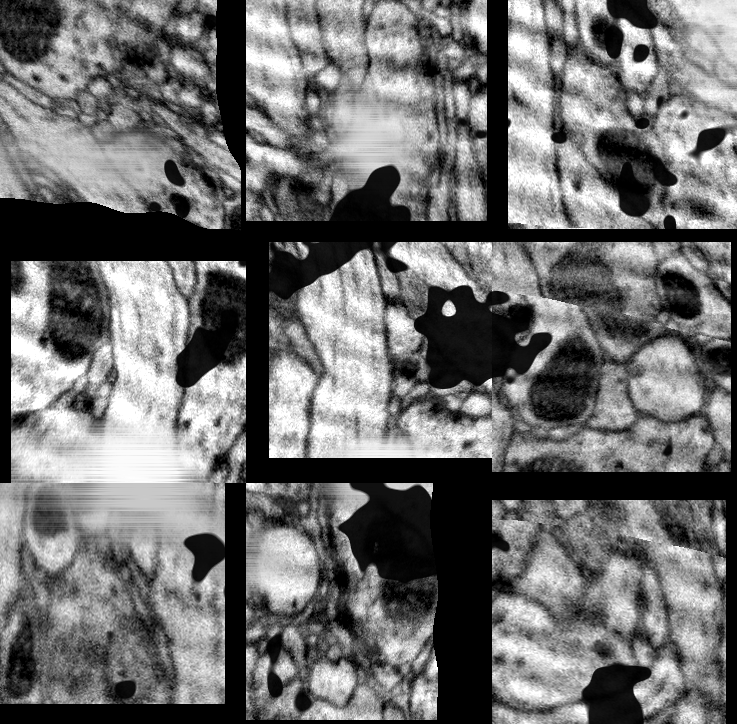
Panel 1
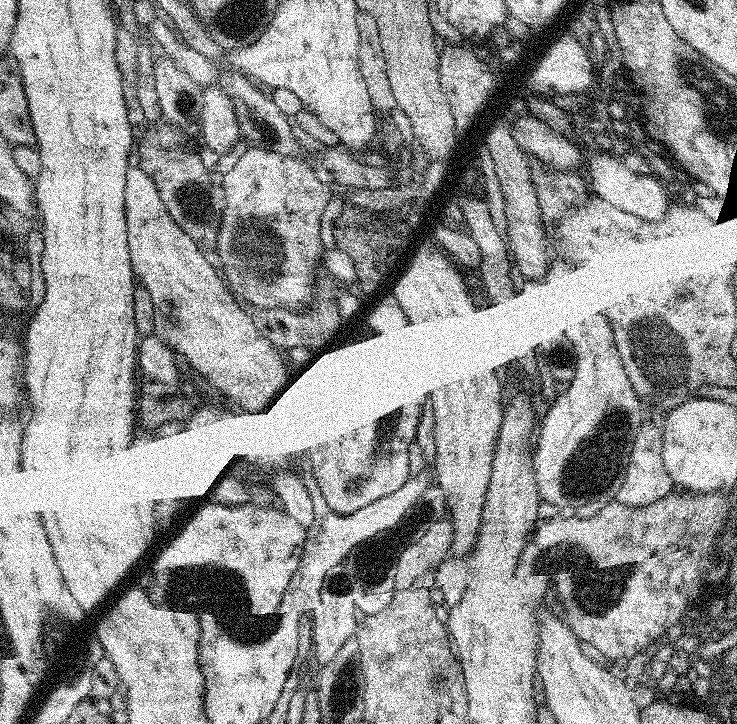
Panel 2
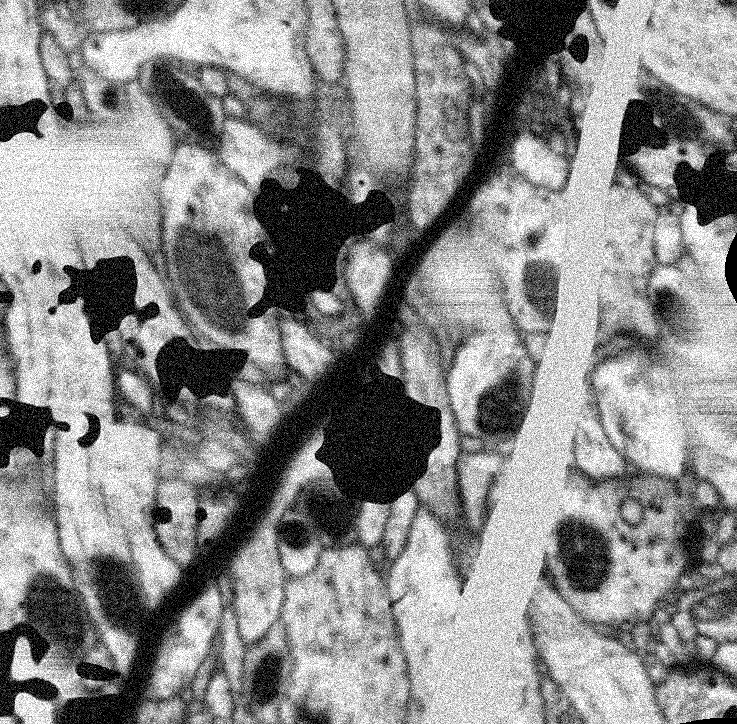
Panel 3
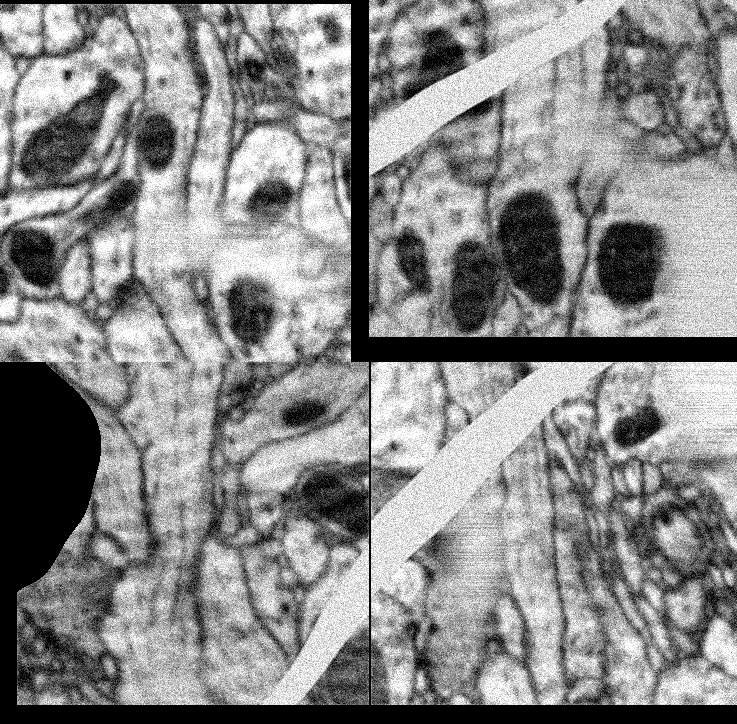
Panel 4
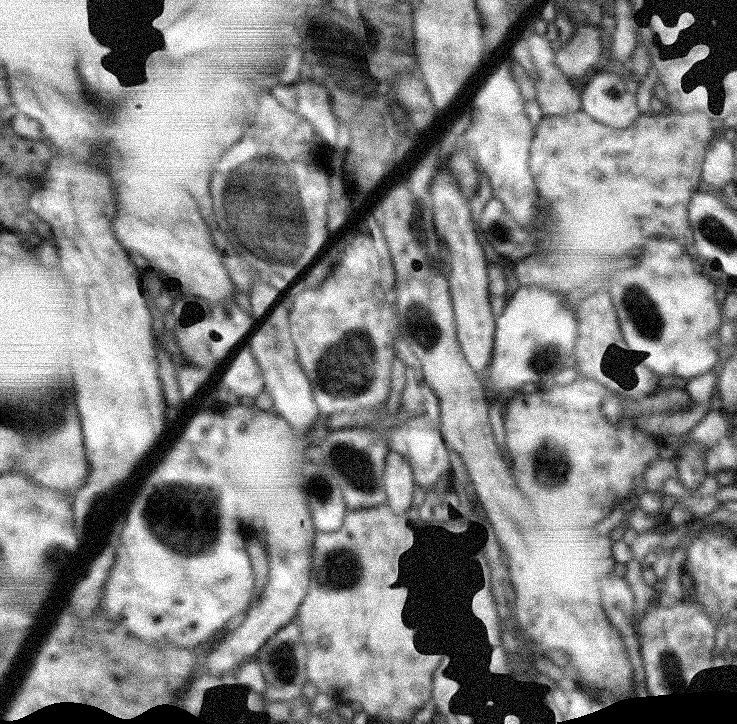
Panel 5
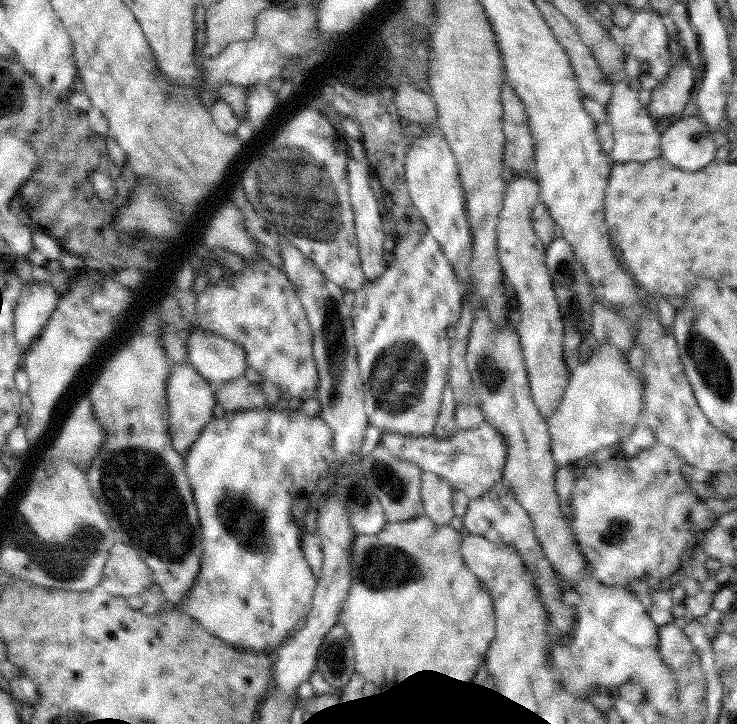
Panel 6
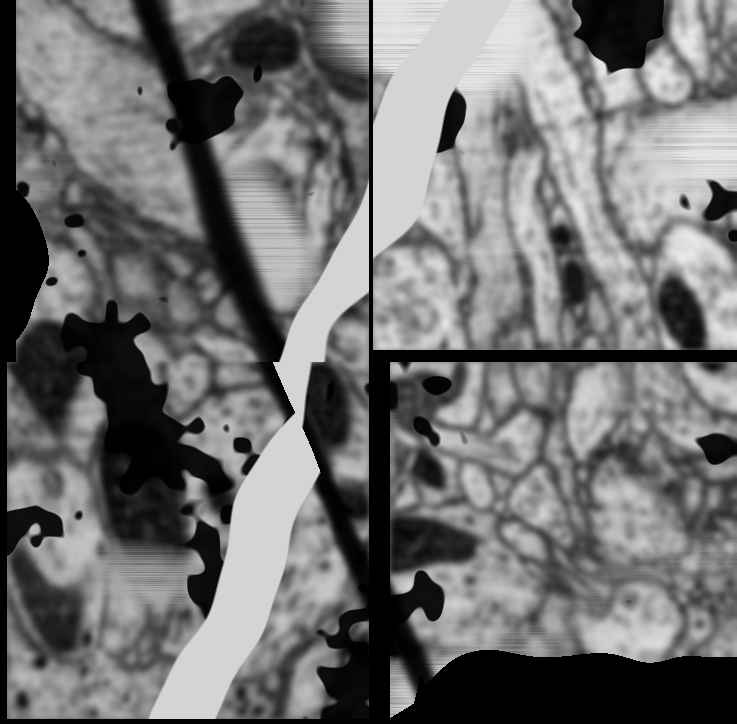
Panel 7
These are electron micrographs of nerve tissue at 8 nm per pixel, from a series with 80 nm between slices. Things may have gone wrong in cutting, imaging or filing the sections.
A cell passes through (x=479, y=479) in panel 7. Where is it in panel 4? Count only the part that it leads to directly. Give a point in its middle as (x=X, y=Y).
(x=77, y=275)

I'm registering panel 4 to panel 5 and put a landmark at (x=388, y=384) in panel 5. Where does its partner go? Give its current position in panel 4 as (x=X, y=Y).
(x=94, y=170)

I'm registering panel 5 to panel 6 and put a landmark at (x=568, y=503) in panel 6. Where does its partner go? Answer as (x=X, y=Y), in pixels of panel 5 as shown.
(x=500, y=442)

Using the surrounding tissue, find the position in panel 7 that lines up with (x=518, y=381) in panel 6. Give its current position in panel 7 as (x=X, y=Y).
(x=545, y=370)

